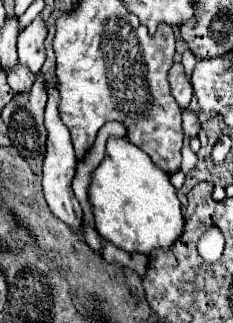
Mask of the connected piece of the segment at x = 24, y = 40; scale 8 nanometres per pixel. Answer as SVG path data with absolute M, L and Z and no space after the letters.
M37 16L17 38L17 52L19 62L25 64L31 72L39 72L45 62L45 42L47 38L47 26L41 16Z

